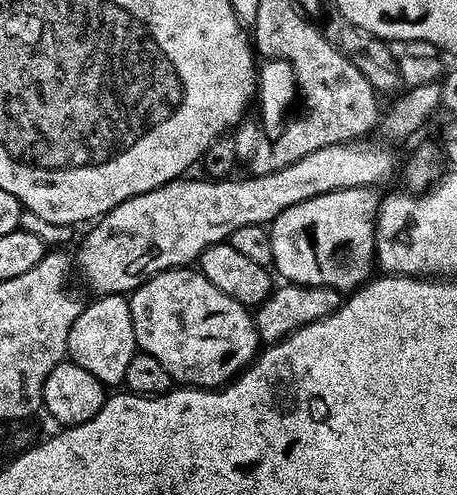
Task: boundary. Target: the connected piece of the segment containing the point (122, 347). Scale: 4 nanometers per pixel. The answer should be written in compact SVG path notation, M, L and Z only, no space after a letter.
M106 293L92 300L96 301L89 300L78 319L74 319L74 327L70 327L67 356L78 367L82 367L82 371L90 371L90 375L94 375L94 379L106 387L119 386L130 359L134 359L138 352L132 307L129 298L119 293Z

